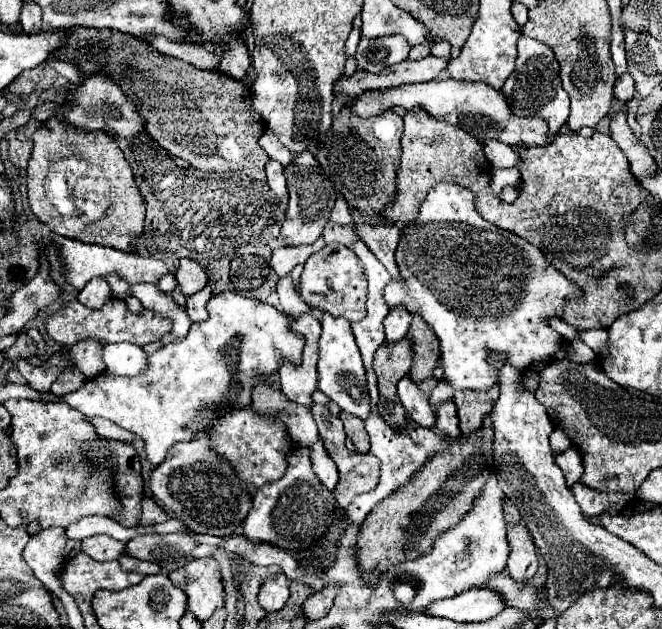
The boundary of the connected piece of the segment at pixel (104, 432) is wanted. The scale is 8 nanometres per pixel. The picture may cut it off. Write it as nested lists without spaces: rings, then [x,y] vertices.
[[[87,418],[87,420],[95,426],[97,434],[103,436],[103,438],[107,438],[107,440],[117,440],[117,442],[127,442],[127,444],[131,444],[133,438],[135,438],[129,430],[123,430],[121,426],[115,426],[113,422],[109,422],[109,420],[105,420],[105,418]]]

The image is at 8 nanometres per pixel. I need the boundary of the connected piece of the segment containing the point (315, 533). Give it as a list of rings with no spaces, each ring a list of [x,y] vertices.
[[[295,448],[293,454],[287,454],[285,476],[267,486],[261,486],[261,490],[253,494],[253,508],[243,522],[243,534],[253,542],[269,542],[295,552],[297,548],[291,544],[299,544],[299,550],[307,548],[323,536],[323,532],[333,522],[333,516],[335,496],[313,472],[309,448]]]

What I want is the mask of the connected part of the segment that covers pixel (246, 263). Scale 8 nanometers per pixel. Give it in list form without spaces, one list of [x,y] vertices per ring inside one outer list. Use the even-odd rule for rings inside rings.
[[[247,254],[239,262],[231,262],[231,282],[239,292],[251,292],[259,288],[269,274],[269,260],[257,254]]]

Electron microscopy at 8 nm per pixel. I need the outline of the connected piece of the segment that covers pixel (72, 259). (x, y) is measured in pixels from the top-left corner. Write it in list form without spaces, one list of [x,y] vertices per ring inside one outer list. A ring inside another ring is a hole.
[[[57,236],[55,238],[59,250],[61,250],[61,260],[65,264],[65,278],[67,282],[71,282],[77,290],[83,290],[85,284],[93,278],[93,276],[111,276],[117,274],[119,278],[123,278],[127,284],[139,284],[139,282],[153,282],[157,284],[161,276],[165,276],[169,272],[169,268],[155,258],[141,258],[133,252],[123,252],[123,250],[115,250],[109,246],[97,246],[97,244],[85,244],[79,240],[71,240],[71,238],[63,238]]]

